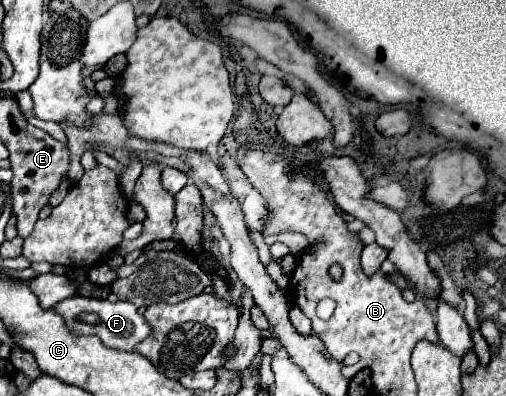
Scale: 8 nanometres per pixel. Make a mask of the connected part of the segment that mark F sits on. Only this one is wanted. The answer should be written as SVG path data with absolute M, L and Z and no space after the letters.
M74 295L56 303L52 309L64 319L64 323L68 323L68 329L72 329L76 335L96 335L110 349L134 351L134 345L144 341L150 331L148 323L144 323L144 317L138 313L138 309L132 303L124 301L110 303L108 299L90 299Z

